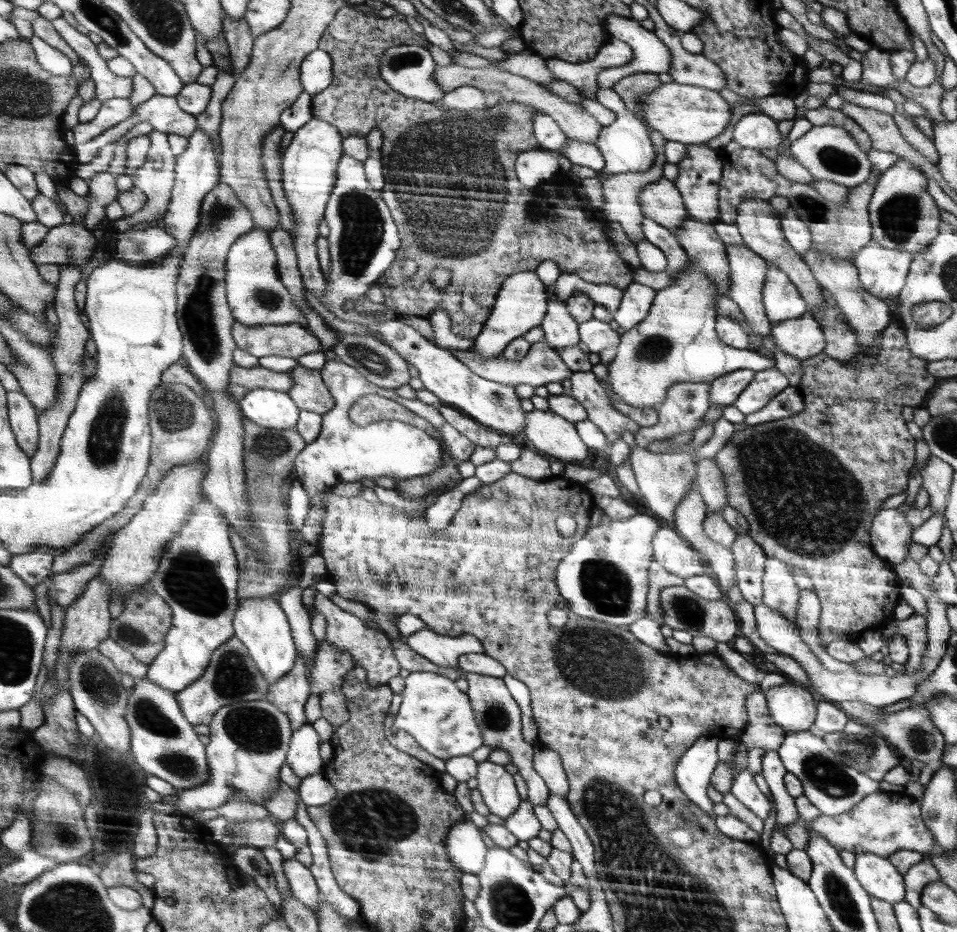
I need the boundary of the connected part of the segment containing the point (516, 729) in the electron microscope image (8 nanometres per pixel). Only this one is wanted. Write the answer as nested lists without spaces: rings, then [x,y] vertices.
[[[468,672],[464,675],[468,681],[468,698],[474,711],[476,724],[482,733],[485,744],[498,750],[502,748],[510,755],[510,762],[518,769],[518,775],[524,779],[527,785],[527,800],[536,806],[546,806],[550,792],[544,780],[533,768],[534,745],[524,740],[521,731],[521,710],[518,703],[513,699],[511,692],[507,689],[505,682],[498,676]]]

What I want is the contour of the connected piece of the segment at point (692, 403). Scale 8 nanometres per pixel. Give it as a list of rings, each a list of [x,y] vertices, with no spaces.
[[[679,382],[667,390],[667,398],[657,409],[658,423],[650,427],[639,427],[635,430],[635,443],[640,448],[648,448],[649,444],[658,439],[670,439],[676,434],[695,432],[703,424],[704,416],[711,408],[711,383]]]

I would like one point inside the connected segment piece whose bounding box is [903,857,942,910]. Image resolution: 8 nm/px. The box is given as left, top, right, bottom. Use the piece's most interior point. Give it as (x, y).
(923, 874)

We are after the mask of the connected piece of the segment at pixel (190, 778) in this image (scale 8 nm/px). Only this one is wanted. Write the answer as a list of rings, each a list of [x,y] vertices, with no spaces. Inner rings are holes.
[[[150,677],[138,680],[128,707],[128,722],[133,732],[136,762],[148,775],[166,780],[179,791],[202,786],[211,779],[206,746],[198,739],[193,724],[184,716],[176,691],[164,688]]]

